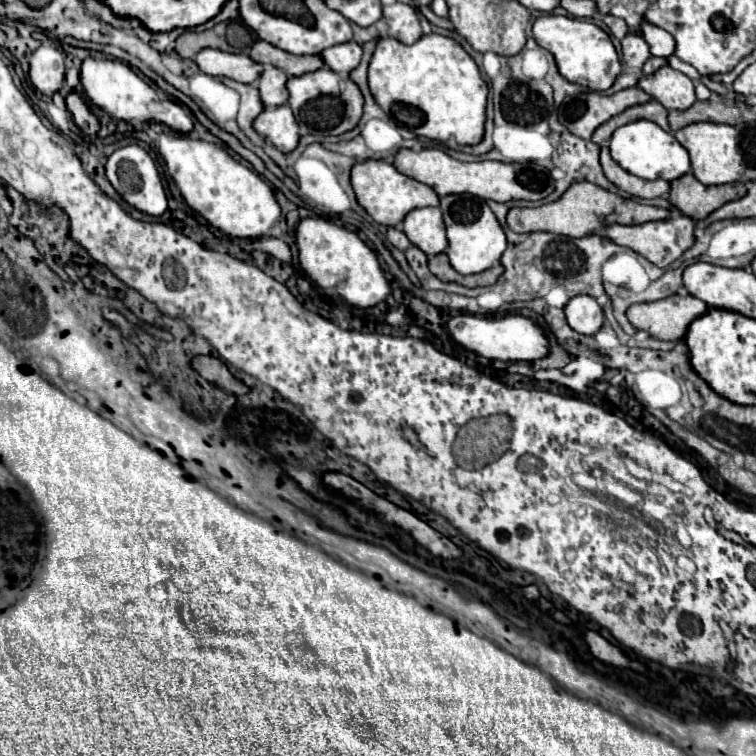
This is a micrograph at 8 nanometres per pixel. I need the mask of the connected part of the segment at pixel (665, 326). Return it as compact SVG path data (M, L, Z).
M670 296L656 302L634 304L626 310L630 324L658 340L682 340L690 322L706 314L708 306L694 296Z

